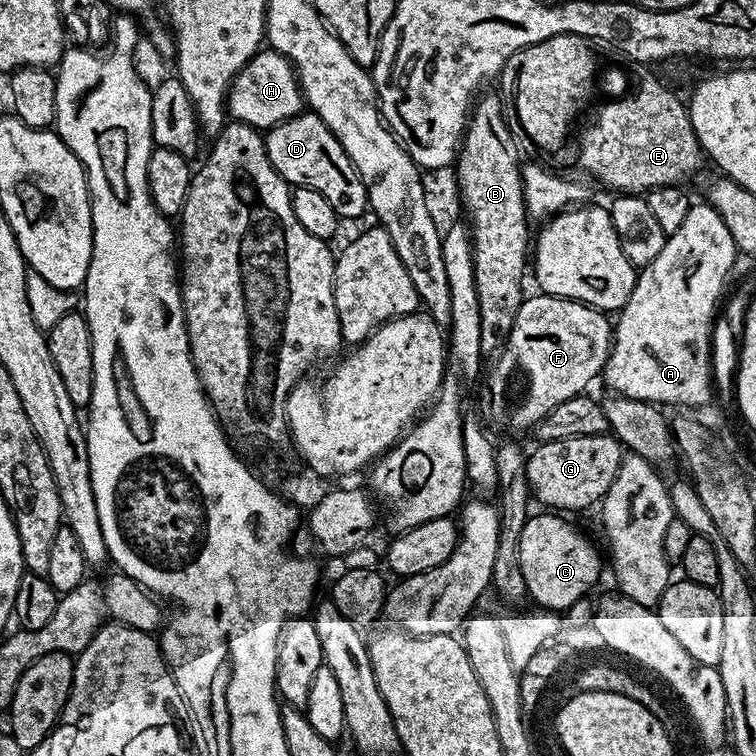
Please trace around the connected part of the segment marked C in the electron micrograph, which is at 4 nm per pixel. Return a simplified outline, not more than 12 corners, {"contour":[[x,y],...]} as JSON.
{"contour":[[529,515],[518,542],[527,595],[560,614],[600,576],[568,518]]}

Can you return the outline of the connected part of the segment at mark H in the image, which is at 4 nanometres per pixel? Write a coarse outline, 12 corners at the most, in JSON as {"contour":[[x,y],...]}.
{"contour":[[261,50],[232,77],[226,112],[267,130],[305,104],[292,63]]}

